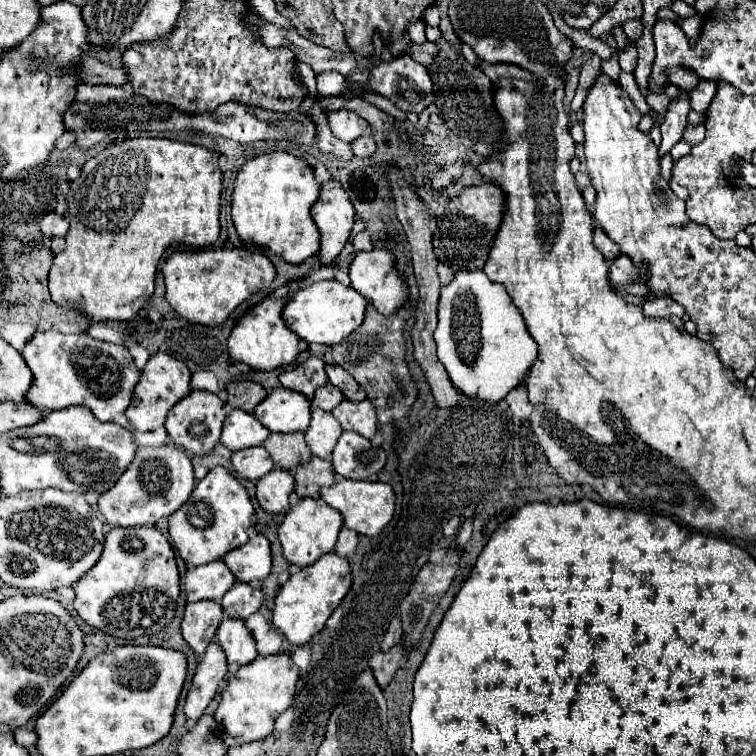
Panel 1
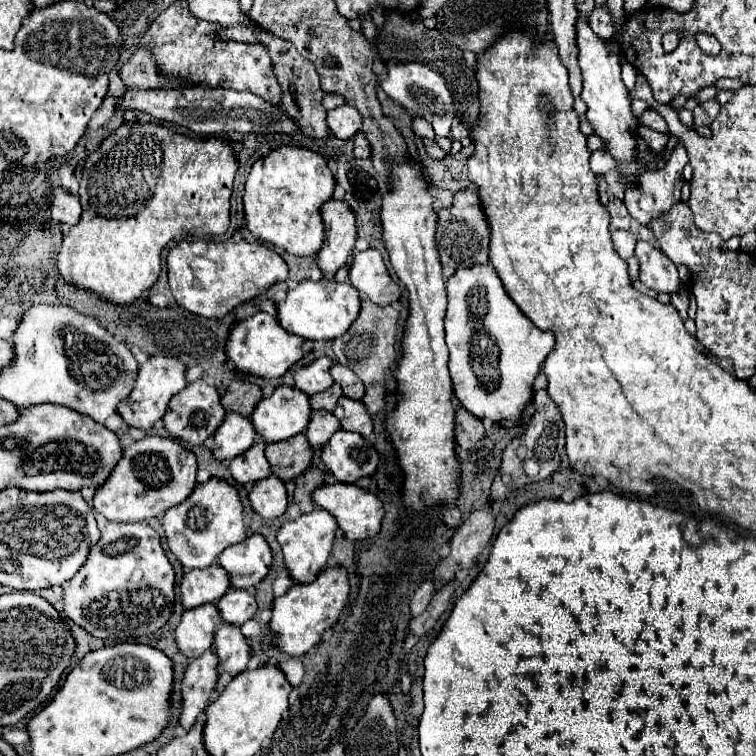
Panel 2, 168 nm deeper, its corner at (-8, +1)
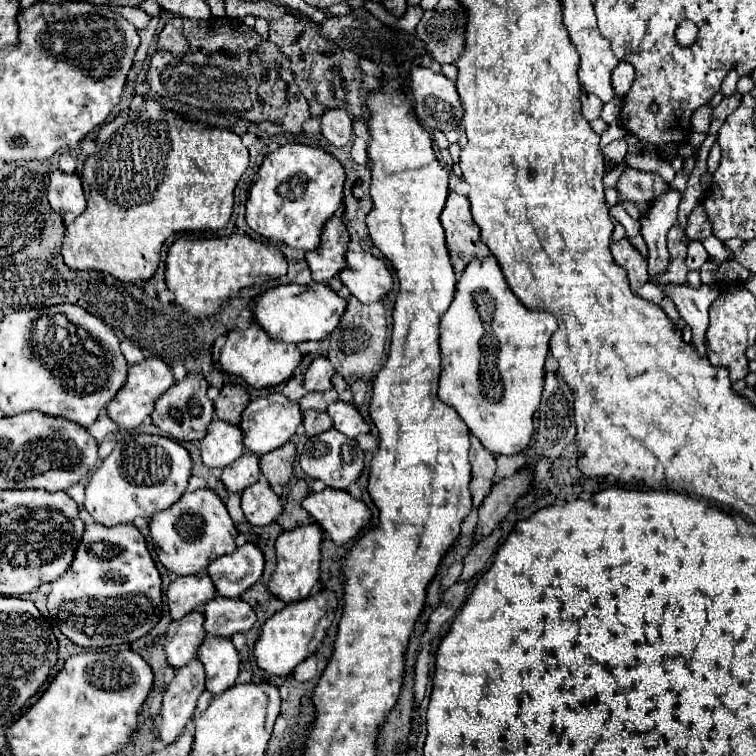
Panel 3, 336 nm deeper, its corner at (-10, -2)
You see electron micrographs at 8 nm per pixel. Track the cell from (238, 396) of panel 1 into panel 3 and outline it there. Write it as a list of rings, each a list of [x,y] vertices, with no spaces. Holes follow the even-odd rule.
[[[227,384],[219,398],[215,400],[215,412],[221,420],[225,422],[231,422],[231,424],[239,424],[241,420],[241,412],[243,408],[247,408],[249,404],[249,394],[245,392],[243,386],[237,386],[237,384]]]

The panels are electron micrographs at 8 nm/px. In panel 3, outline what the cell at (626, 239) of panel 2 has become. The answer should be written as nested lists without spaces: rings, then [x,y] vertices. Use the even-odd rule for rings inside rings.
[[[627,238],[619,242],[611,242],[611,254],[617,264],[621,264],[629,272],[629,284],[631,290],[637,292],[645,282],[649,282],[649,272],[647,272],[647,258],[641,256]]]

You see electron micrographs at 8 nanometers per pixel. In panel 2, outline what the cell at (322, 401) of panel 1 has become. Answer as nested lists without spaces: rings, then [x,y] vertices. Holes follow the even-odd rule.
[[[333,383],[329,389],[321,391],[321,393],[315,393],[309,397],[311,401],[311,409],[317,411],[317,409],[325,409],[325,411],[333,411],[335,405],[337,405],[337,399],[341,397],[341,387],[337,383]]]

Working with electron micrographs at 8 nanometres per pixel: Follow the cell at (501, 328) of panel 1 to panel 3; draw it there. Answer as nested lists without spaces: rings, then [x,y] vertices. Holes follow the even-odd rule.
[[[493,256],[473,260],[457,282],[453,302],[441,316],[441,382],[439,398],[453,406],[467,428],[493,454],[519,454],[533,436],[533,412],[539,408],[545,358],[549,340],[557,330],[557,320],[547,312],[527,310],[505,282],[505,276]]]

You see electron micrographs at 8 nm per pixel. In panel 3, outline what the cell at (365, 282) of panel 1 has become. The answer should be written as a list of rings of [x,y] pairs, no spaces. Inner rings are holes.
[[[349,250],[345,258],[347,268],[339,274],[339,278],[363,304],[383,300],[383,296],[387,296],[393,290],[393,276],[381,258],[369,252],[353,250]]]

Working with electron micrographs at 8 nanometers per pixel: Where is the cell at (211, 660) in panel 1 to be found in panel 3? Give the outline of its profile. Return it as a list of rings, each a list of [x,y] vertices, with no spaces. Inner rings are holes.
[[[191,660],[179,668],[177,676],[167,684],[161,706],[161,724],[157,728],[159,738],[171,744],[193,718],[199,696],[205,692],[205,668],[199,660]]]

